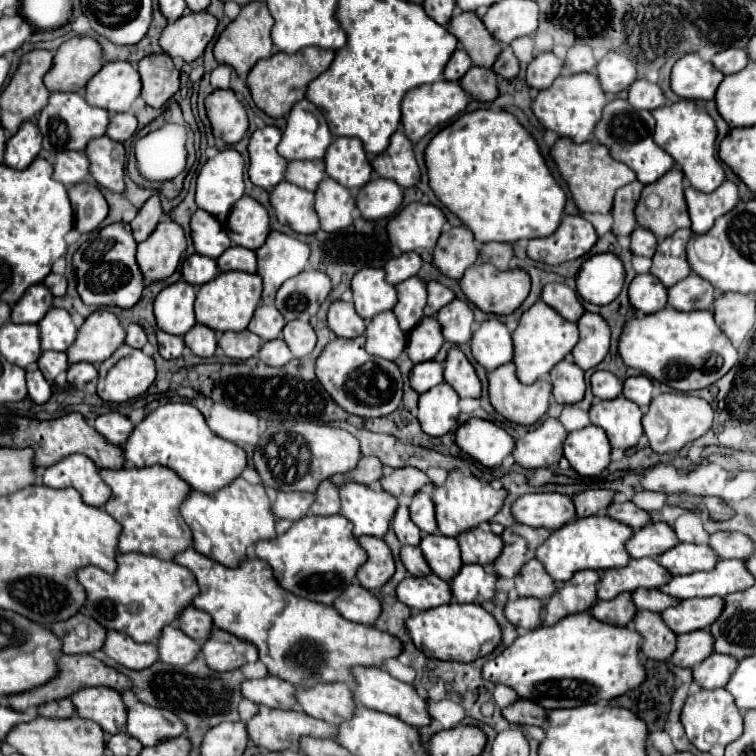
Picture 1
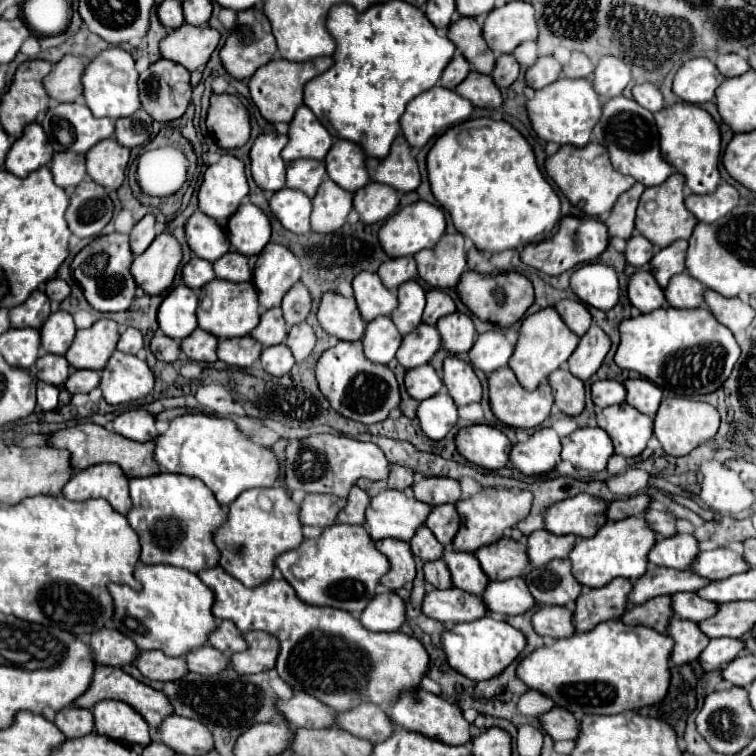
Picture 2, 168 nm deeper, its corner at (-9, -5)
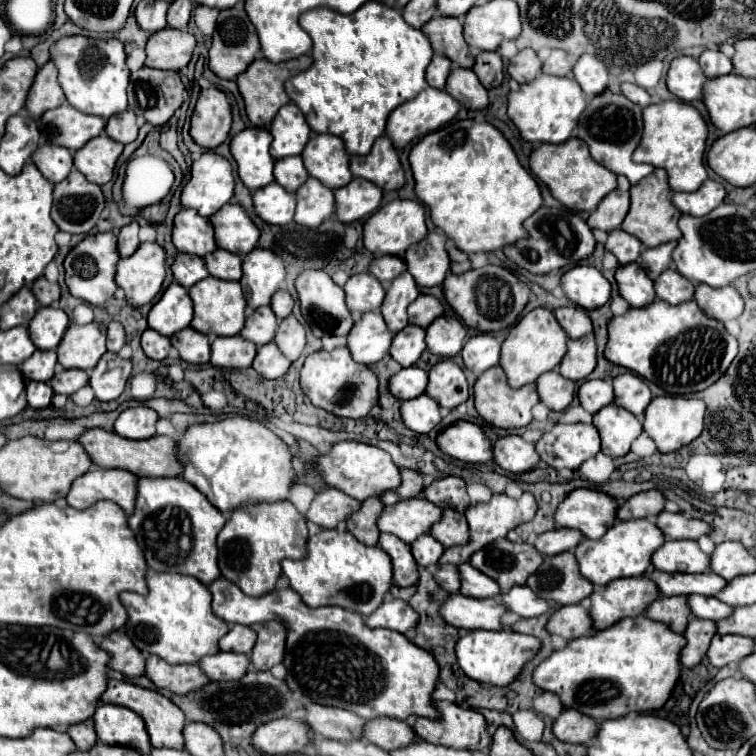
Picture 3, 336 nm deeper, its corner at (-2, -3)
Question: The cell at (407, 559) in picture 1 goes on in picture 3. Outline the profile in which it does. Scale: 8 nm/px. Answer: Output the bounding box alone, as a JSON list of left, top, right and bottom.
[435,565,461,593]

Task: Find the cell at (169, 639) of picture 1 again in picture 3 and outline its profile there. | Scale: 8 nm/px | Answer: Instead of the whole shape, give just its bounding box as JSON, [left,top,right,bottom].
[199,651,251,681]

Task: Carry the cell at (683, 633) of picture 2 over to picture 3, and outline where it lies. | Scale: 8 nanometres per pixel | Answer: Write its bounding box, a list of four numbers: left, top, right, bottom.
[681,617,717,667]

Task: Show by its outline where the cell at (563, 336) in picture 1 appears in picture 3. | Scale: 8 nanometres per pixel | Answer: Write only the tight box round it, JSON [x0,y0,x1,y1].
[501,309,567,389]

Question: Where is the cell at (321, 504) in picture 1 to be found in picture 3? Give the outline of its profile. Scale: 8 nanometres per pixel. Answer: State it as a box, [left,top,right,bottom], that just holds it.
[347,499,385,545]

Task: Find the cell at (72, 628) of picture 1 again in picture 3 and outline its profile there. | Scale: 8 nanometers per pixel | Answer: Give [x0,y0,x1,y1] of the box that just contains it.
[101,631,145,677]

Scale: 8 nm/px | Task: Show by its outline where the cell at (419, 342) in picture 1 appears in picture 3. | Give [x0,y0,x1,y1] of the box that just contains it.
[389,325,425,367]

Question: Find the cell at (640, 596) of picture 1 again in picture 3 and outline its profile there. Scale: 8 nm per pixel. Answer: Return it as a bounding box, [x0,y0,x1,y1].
[689,595,733,621]

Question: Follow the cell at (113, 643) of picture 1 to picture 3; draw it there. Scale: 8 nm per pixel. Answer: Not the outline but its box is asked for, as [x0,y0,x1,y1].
[147,655,209,695]

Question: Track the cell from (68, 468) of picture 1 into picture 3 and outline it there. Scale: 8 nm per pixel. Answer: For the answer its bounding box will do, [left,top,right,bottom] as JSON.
[67,469,137,515]

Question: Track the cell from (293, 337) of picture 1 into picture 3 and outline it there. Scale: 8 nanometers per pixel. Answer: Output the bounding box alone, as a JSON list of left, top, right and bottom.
[275,315,305,361]

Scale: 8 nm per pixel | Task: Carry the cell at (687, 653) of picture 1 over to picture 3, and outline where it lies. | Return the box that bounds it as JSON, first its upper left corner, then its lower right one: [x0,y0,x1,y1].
[707,635,753,667]

